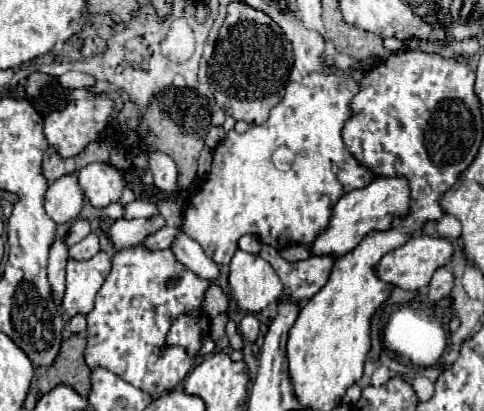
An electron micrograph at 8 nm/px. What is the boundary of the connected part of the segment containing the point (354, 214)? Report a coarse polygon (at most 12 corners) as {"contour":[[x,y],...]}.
{"contour":[[406,178],[344,194],[312,256],[342,258],[408,212]]}

